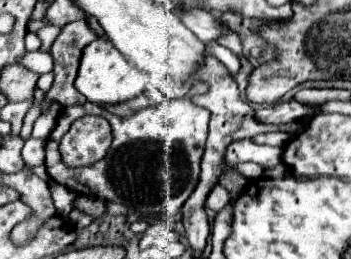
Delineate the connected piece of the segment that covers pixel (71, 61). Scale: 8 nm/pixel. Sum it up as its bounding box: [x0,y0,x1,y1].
[46,20,98,104]

